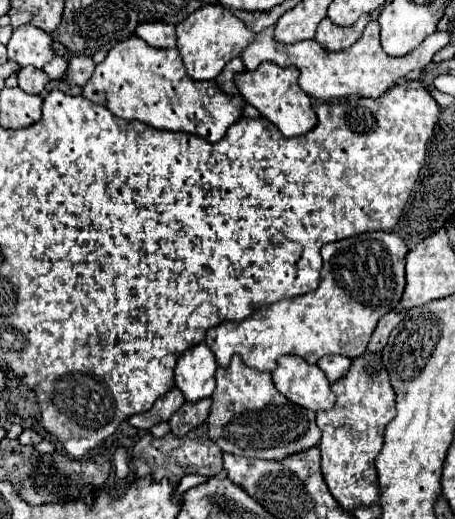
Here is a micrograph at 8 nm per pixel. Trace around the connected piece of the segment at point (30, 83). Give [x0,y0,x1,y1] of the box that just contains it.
[19,67,49,93]

